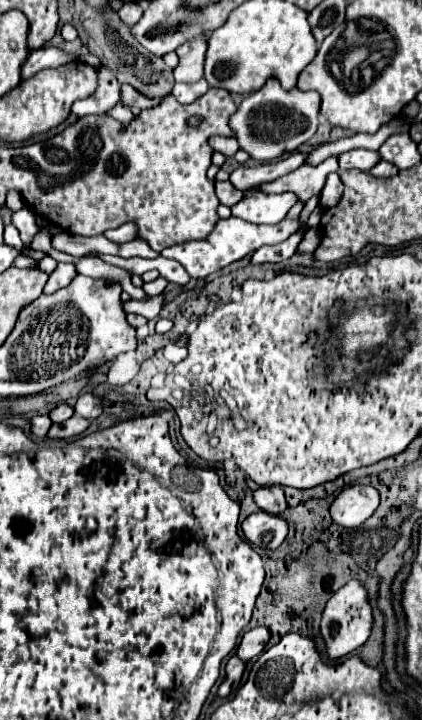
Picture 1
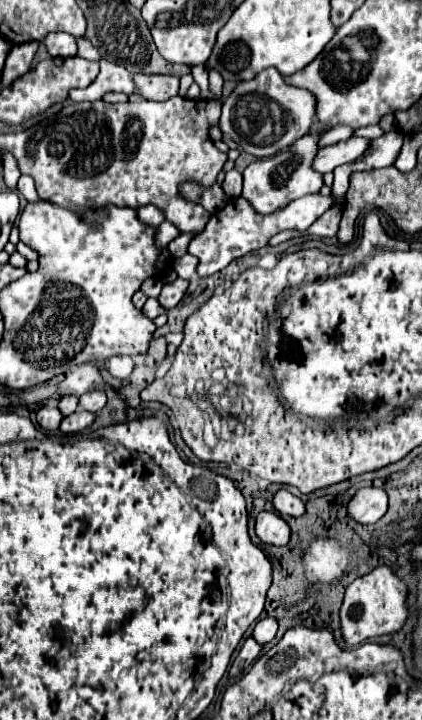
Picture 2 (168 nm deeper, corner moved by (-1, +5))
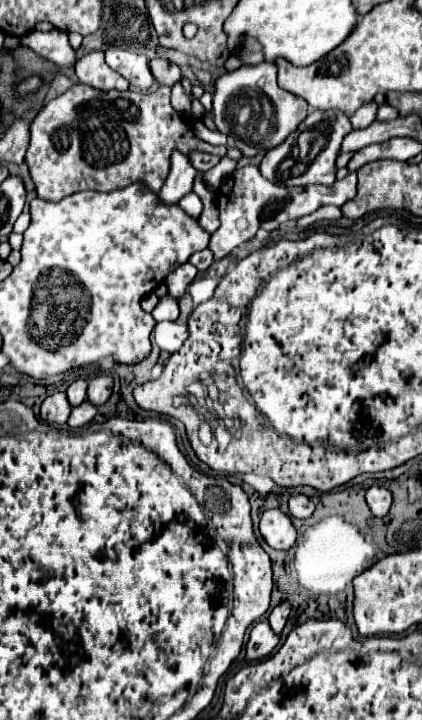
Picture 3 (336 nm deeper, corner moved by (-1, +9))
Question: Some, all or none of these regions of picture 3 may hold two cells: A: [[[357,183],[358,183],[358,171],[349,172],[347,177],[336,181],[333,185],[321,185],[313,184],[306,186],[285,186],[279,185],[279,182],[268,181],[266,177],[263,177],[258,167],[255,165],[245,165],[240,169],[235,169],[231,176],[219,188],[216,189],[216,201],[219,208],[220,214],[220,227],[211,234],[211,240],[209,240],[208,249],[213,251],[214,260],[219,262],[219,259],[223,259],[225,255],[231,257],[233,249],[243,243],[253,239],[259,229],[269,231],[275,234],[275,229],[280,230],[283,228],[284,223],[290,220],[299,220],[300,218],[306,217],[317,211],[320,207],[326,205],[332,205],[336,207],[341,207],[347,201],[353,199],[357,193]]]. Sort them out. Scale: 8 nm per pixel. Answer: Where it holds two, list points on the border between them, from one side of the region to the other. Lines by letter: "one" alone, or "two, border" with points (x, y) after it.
A: one

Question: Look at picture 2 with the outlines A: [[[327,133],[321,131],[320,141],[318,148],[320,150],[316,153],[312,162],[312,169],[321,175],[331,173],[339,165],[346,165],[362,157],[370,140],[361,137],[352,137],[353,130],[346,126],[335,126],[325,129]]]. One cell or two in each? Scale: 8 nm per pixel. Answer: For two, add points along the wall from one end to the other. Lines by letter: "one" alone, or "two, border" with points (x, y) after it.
A: two, border (351, 137), (323, 146), (320, 149)

